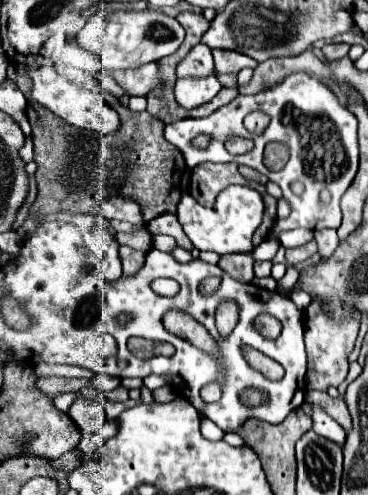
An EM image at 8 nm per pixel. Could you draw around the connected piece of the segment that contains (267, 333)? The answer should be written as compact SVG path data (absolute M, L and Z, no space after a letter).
M269 314L259 315L255 320L254 327L256 327L264 337L268 337L268 339L276 339L282 330L280 321Z

